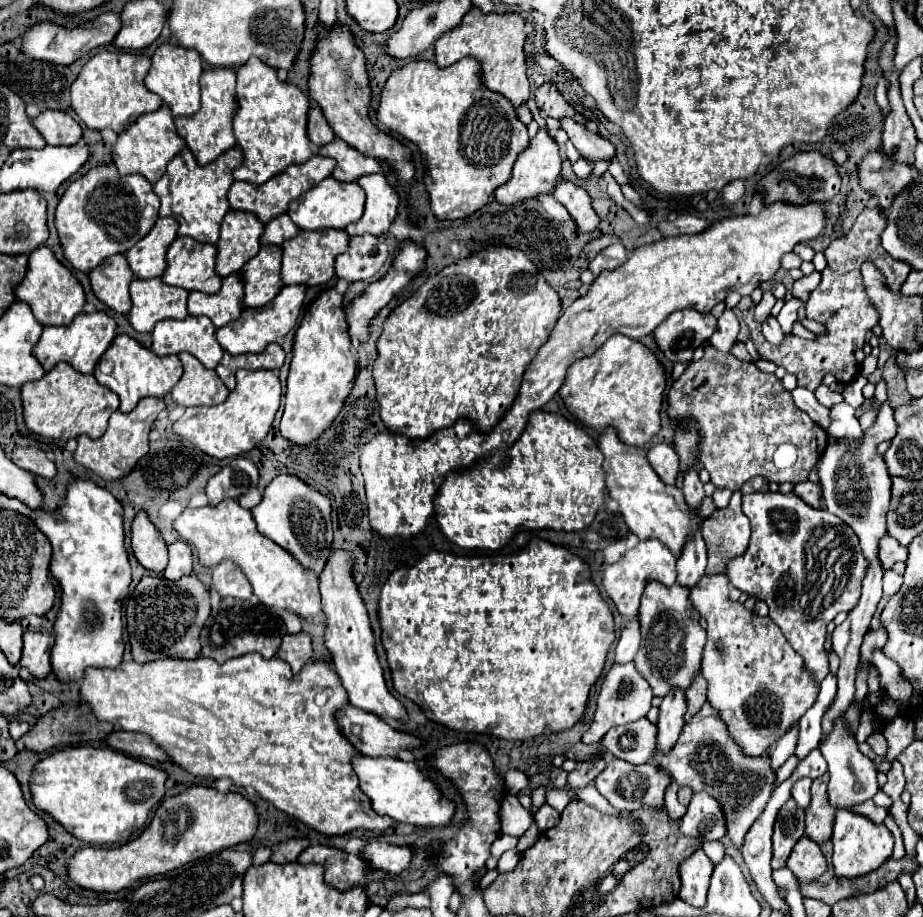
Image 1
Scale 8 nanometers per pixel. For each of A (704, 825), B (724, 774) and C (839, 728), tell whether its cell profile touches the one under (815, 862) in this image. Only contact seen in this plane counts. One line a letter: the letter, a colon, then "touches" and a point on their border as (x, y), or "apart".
A: apart
B: apart
C: apart

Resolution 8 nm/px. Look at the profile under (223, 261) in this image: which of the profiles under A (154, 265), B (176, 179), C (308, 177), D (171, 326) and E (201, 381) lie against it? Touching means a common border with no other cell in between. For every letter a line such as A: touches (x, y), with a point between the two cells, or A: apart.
A: apart
B: touches (220, 226)
C: touches (250, 213)
D: apart
E: apart

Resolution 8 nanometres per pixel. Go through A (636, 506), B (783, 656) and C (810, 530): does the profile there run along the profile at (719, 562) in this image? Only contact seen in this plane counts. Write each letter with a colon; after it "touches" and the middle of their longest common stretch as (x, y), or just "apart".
A: touches (705, 518)
B: touches (716, 574)
C: touches (749, 537)

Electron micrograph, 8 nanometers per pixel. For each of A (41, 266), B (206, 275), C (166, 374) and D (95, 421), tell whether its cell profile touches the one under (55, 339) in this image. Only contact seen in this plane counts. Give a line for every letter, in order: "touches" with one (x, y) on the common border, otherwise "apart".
A: touches (64, 325)
B: apart
C: touches (103, 353)
D: touches (72, 367)

